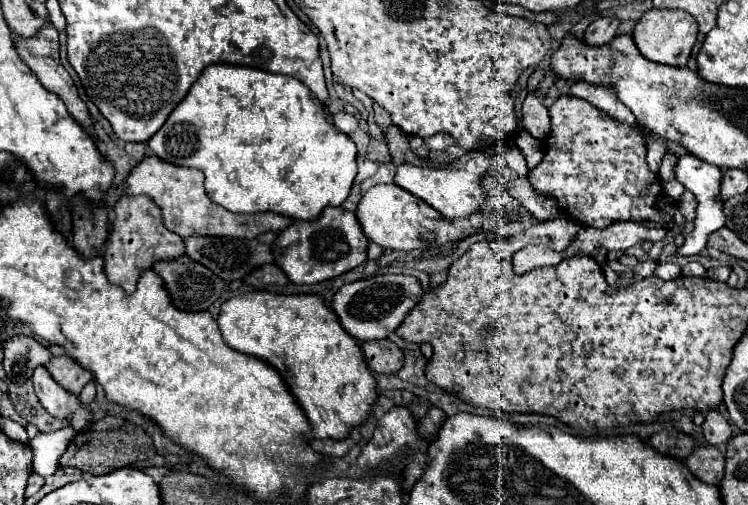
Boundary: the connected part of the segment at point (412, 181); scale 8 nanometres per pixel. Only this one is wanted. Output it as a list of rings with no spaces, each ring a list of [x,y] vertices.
[[[470,151],[460,161],[454,163],[450,169],[428,169],[428,167],[414,167],[414,165],[398,165],[394,183],[406,189],[408,193],[420,197],[430,207],[434,207],[444,217],[464,217],[482,209],[484,203],[484,189],[480,185],[482,177],[488,173],[492,157],[488,153]]]

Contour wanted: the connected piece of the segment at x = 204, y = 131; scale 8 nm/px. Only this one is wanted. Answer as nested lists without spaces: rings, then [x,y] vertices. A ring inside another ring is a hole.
[[[210,65],[164,127],[148,141],[152,153],[168,163],[196,167],[206,175],[208,197],[234,213],[272,211],[298,221],[314,221],[324,207],[336,207],[350,195],[356,177],[356,145],[332,123],[332,113],[296,77],[252,67]]]

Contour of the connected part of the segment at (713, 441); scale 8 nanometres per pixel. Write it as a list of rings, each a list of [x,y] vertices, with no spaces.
[[[710,409],[706,413],[706,421],[704,421],[702,429],[704,429],[704,439],[710,445],[724,445],[732,437],[732,427],[730,427],[728,419],[714,409]]]

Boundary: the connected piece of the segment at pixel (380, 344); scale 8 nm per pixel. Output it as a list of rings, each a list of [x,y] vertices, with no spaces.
[[[388,339],[376,341],[376,343],[362,343],[362,351],[364,351],[368,367],[374,373],[392,375],[392,373],[400,371],[402,361],[404,361],[402,349]]]

